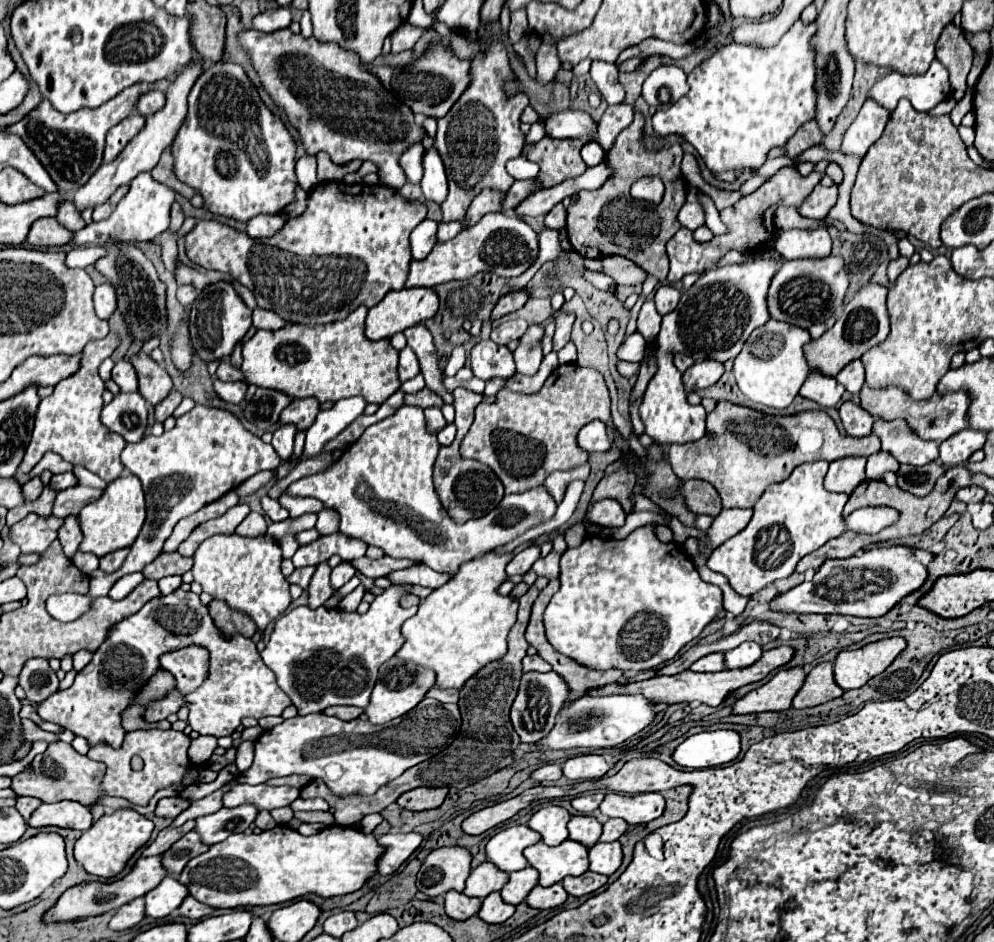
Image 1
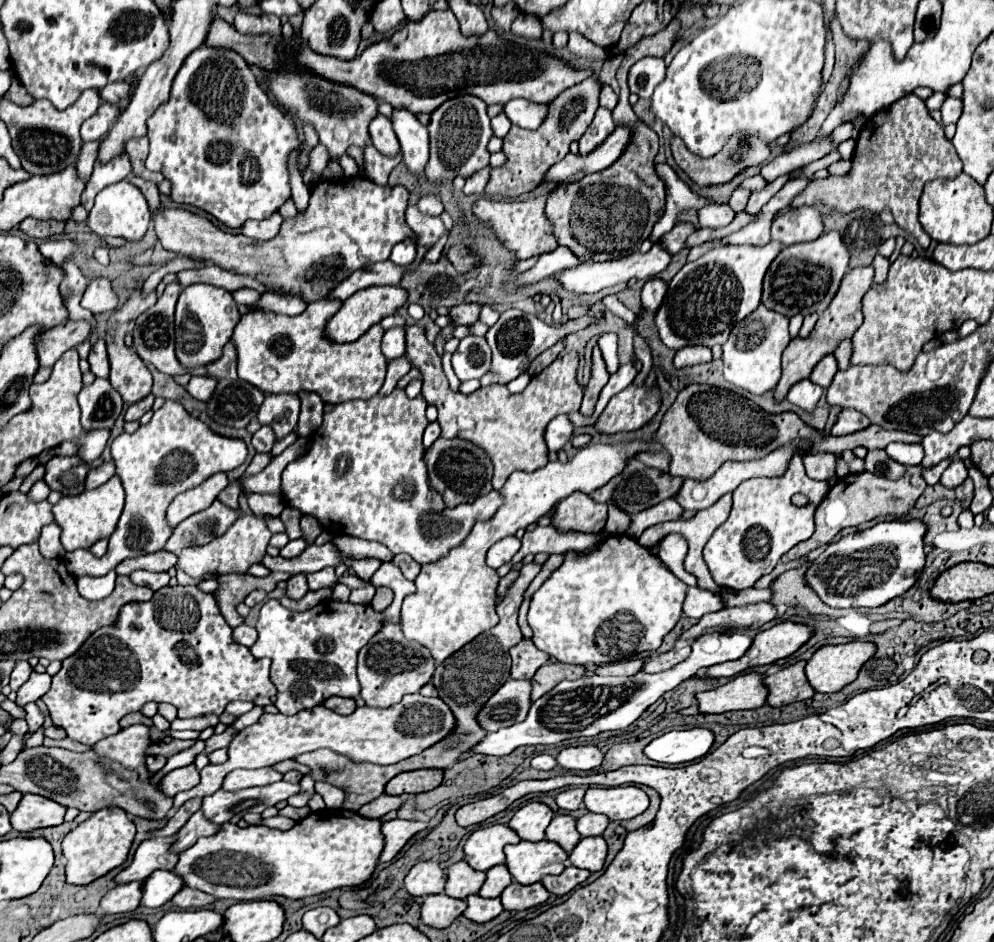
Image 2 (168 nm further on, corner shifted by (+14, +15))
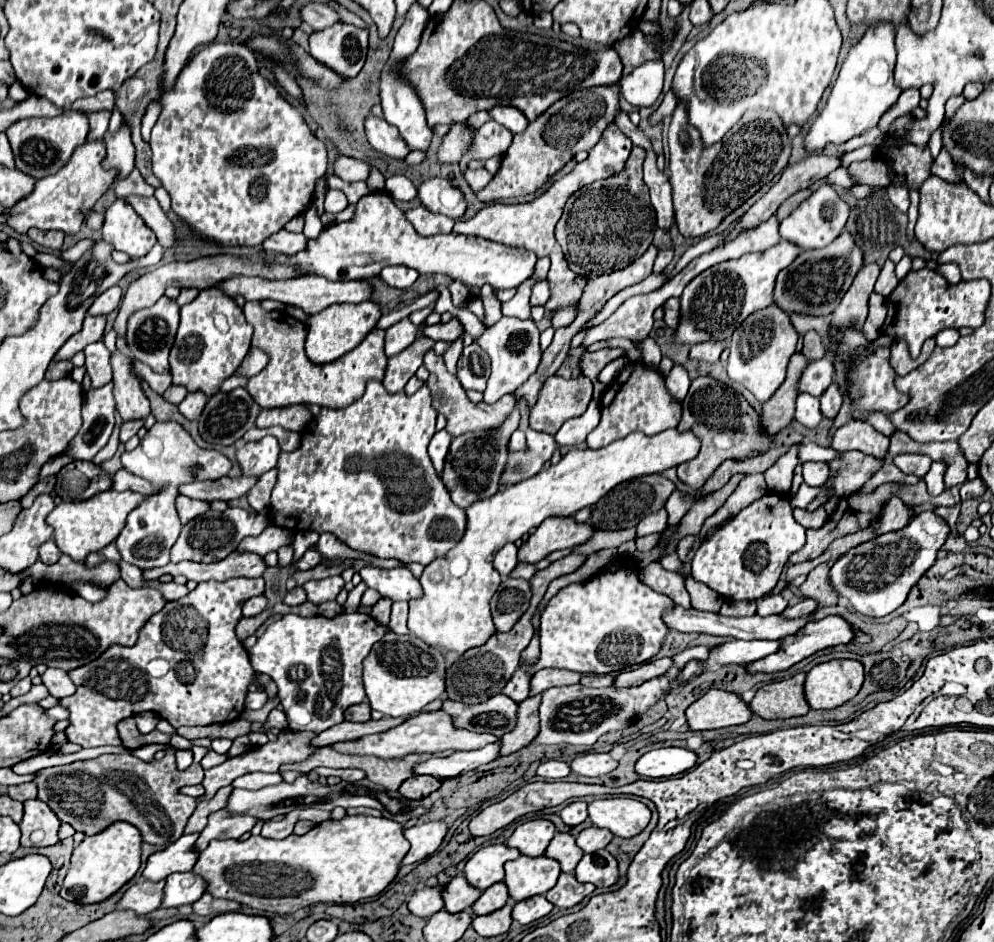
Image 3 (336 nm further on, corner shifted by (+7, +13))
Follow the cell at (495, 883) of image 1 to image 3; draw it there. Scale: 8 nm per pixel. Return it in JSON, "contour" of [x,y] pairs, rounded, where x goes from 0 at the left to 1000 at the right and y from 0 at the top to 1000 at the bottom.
{"contour":[[[458,930],[450,941],[446,941],[444,949],[446,949],[448,966],[454,970],[460,970],[472,964],[484,951],[484,945],[472,941],[468,930]]]}

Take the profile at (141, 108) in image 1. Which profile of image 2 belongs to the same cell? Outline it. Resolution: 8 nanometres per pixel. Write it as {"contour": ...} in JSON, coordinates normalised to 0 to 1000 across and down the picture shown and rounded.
{"contour":[[[117,87],[117,89],[109,89],[101,96],[101,102],[103,106],[107,108],[115,108],[115,110],[121,110],[121,106],[129,106],[133,100],[133,89],[131,87]]]}

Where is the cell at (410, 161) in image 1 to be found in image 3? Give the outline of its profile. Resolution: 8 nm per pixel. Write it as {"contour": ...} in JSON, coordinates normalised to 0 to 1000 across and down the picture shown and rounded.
{"contour":[[[371,121],[367,125],[367,142],[371,153],[393,168],[407,168],[407,161],[411,163],[413,157],[405,151],[405,146],[401,146],[401,140],[387,130],[387,125],[379,125],[375,121]]]}

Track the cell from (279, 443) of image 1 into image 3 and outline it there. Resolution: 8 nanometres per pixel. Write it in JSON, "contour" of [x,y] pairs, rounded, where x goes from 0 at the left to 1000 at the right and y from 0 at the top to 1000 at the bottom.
{"contour":[[[267,463],[259,469],[244,469],[238,476],[238,490],[244,505],[265,505],[273,497],[279,495],[281,486],[281,471],[279,465]]]}

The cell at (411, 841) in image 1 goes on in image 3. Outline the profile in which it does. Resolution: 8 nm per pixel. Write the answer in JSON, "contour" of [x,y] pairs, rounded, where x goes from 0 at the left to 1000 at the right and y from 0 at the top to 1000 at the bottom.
{"contour":[[[446,870],[420,875],[411,881],[407,881],[407,890],[411,892],[413,902],[405,911],[405,917],[420,917],[420,915],[426,915],[428,911],[436,909],[442,902],[450,881],[452,881],[452,875]]]}

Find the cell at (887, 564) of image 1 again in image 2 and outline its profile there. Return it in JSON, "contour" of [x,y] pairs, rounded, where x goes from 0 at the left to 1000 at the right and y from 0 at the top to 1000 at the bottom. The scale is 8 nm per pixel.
{"contour":[[[926,552],[885,554],[873,563],[853,567],[837,575],[815,597],[809,616],[813,616],[813,622],[837,645],[887,643],[899,633],[909,631],[924,616],[932,597],[930,567],[932,558]]]}

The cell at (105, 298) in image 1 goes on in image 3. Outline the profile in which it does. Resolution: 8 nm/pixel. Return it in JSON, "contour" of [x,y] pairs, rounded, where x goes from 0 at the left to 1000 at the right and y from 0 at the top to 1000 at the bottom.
{"contour":[[[114,304],[96,316],[96,321],[90,327],[90,333],[96,335],[100,331],[114,331],[120,325],[120,321],[122,321],[122,306]]]}

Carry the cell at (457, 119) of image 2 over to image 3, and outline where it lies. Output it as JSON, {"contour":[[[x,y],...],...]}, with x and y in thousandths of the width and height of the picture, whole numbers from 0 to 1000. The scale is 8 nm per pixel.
{"contour":[[[456,132],[452,142],[446,146],[446,153],[442,157],[442,170],[444,172],[462,172],[466,161],[476,149],[476,138],[472,138],[468,132]]]}

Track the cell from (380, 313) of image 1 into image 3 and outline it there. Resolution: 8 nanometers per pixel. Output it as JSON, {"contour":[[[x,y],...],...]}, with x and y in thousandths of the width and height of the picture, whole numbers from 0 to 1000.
{"contour":[[[367,318],[363,323],[337,323],[327,327],[321,333],[315,333],[307,340],[309,359],[307,359],[307,376],[315,386],[331,386],[343,380],[347,374],[355,372],[369,352],[373,352],[383,338],[381,323]]]}

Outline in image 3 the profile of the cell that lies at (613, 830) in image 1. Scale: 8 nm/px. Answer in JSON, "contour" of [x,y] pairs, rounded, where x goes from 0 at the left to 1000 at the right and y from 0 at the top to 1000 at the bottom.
{"contour":[[[589,879],[582,887],[580,887],[580,898],[589,904],[589,907],[597,907],[599,902],[605,902],[609,900],[613,894],[615,894],[617,885],[613,885],[613,881],[607,881],[607,879]]]}

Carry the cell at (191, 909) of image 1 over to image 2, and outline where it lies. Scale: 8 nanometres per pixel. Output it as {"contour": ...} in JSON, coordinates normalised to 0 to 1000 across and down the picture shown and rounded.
{"contour":[[[185,941],[185,943],[173,953],[173,958],[175,958],[179,964],[189,966],[189,964],[207,964],[209,960],[215,958],[215,953],[213,953],[211,949],[207,949],[207,947],[203,947],[203,945],[195,945],[195,943]]]}

